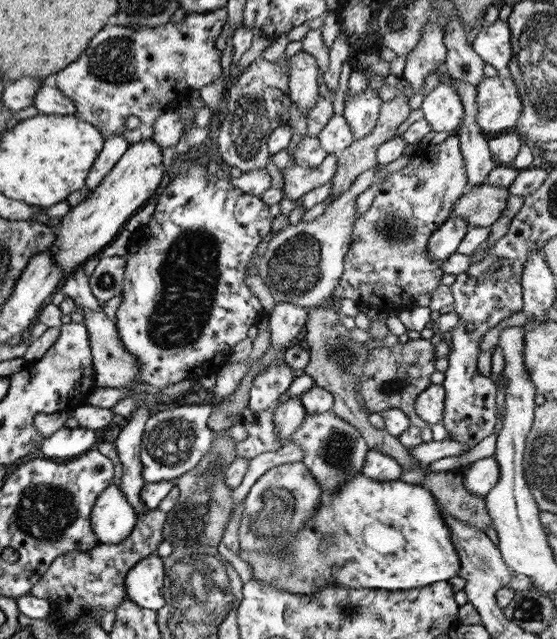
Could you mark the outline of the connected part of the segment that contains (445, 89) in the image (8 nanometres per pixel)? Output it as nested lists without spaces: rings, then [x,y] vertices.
[[[444,82],[433,87],[421,102],[420,109],[433,132],[456,133],[463,118],[458,94],[450,84]]]

